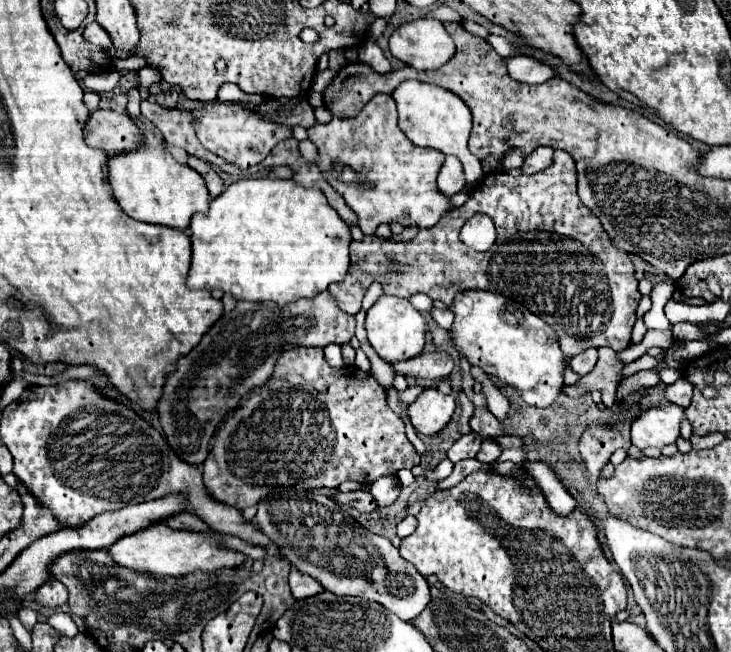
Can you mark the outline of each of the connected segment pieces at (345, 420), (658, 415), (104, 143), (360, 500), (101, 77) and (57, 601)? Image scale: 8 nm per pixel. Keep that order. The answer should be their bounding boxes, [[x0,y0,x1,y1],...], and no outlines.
[[202,346,420,510],[630,404,684,448],[84,108,142,156],[332,490,376,512],[84,71,120,93],[34,580,68,608]]

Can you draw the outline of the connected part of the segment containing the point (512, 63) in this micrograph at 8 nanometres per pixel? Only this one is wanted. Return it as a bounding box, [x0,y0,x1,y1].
[506,56,554,84]

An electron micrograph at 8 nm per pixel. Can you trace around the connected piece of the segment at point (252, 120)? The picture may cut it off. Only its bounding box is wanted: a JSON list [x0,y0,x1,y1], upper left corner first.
[192,102,288,170]

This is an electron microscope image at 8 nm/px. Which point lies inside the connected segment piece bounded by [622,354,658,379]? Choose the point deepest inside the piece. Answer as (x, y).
(646, 362)

